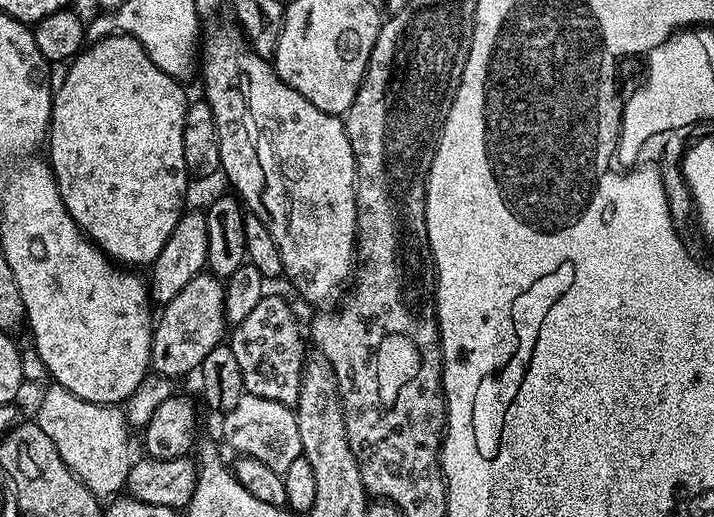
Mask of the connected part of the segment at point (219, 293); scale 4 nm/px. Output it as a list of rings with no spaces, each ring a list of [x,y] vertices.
[[[211,274],[195,276],[186,282],[186,287],[179,294],[170,298],[168,304],[163,305],[161,312],[164,313],[161,316],[159,313],[152,329],[151,371],[169,378],[184,376],[187,372],[195,373],[203,359],[220,346],[226,336],[224,284]]]

